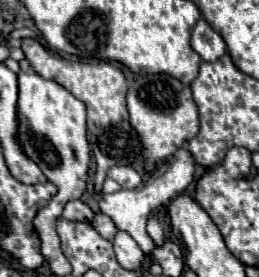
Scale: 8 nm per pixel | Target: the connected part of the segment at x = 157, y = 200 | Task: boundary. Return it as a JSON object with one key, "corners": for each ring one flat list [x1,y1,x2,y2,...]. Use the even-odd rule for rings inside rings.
{"corners":[[180,148,174,156,166,158,166,160,152,172,152,176,148,178,146,184,140,184,140,186,134,188,134,190,118,190,118,192,114,192,114,194,102,194,102,198,98,200,100,214,110,216,110,218,114,220,116,228,128,232,128,234,138,242,138,246,142,248,142,252,148,254,148,252,152,250,154,242,152,242,152,238,146,234,146,218,148,218,158,206,168,204,172,198,176,198,180,192,184,192,186,186,194,180,194,170,196,170,194,156,190,154,190,150]]}

